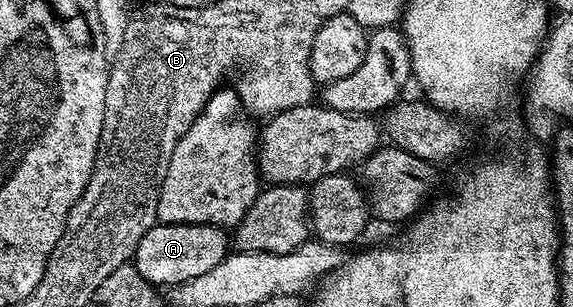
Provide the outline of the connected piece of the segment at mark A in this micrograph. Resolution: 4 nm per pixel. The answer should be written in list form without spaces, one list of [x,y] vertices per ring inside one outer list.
[[[157,223],[142,235],[136,248],[134,264],[138,275],[157,287],[171,287],[194,275],[218,267],[230,252],[230,237],[219,225],[166,225]]]

